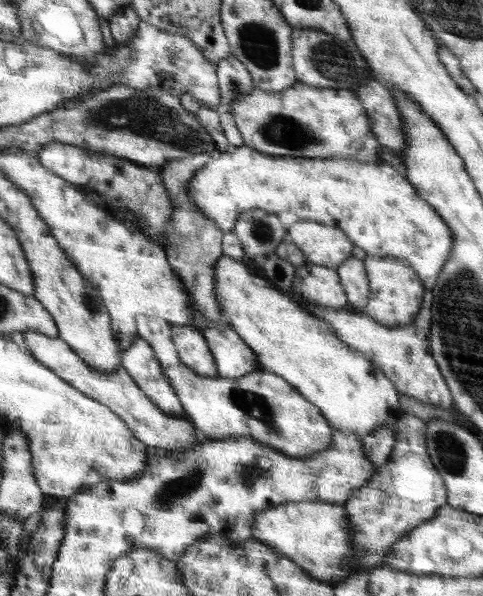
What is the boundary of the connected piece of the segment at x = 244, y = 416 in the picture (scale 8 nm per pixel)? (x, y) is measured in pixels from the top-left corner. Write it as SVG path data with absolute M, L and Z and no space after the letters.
M138 306L134 322L137 334L150 344L162 370L169 378L171 387L185 410L186 418L194 423L195 428L202 430L207 438L222 440L226 437L250 437L292 458L312 457L331 448L334 442L333 429L325 415L315 403L304 398L304 395L300 394L287 379L266 370L256 370L237 379L196 374L196 371L179 358L179 353L175 349L172 326L184 324L172 324L164 320L160 318L160 312L152 310L142 312L142 306Z

